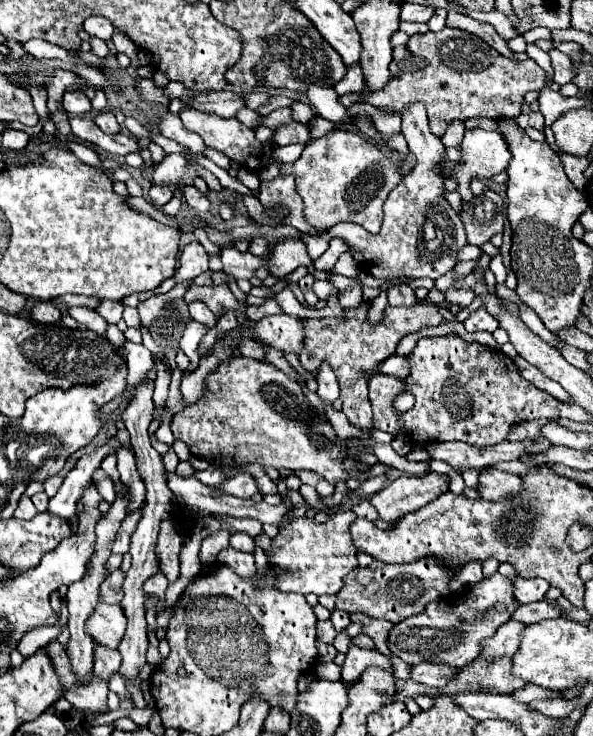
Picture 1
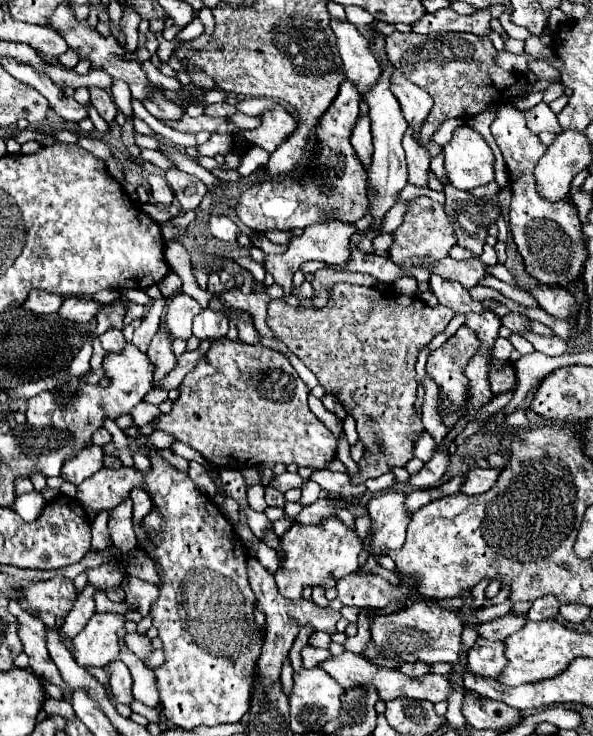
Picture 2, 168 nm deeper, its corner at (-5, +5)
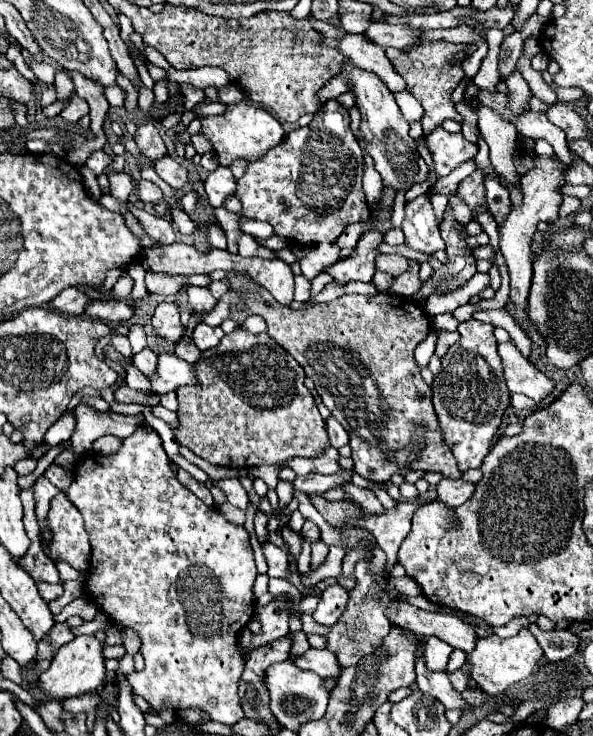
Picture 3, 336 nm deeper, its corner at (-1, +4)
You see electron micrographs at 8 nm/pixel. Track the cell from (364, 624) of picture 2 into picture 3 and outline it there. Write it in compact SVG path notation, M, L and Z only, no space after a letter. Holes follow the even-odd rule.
M359 561L353 569L353 575L357 577L357 587L349 593L349 603L347 609L343 611L343 615L339 617L339 621L331 627L331 631L325 635L327 639L327 649L331 653L335 653L339 657L339 667L349 667L349 665L357 665L357 661L375 651L379 647L379 643L383 643L383 637L387 637L391 623L385 617L385 609L381 605L381 601L373 599L373 595L377 591L381 591L381 575L371 575L367 573L371 561Z

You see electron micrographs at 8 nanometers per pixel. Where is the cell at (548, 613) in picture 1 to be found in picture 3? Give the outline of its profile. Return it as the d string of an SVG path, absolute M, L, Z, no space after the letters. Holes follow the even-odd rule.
M389 599L389 607L385 609L391 625L399 629L413 631L415 635L435 635L443 641L447 641L455 649L463 649L465 653L475 647L477 635L471 625L463 623L453 613L429 613L419 607L413 607L405 601Z

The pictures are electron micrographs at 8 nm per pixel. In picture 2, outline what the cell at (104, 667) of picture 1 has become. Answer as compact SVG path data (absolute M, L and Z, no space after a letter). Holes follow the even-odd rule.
M115 660L115 662L107 664L107 670L109 670L109 686L111 686L113 700L129 706L133 700L133 694L131 694L133 680L131 680L129 668L121 660Z

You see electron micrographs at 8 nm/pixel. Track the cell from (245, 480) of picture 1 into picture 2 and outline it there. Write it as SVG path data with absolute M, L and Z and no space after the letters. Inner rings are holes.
M283 472L281 476L277 478L271 478L269 480L269 488L277 488L279 492L287 492L289 488L301 488L303 484L303 478L299 474L291 474L291 472Z

